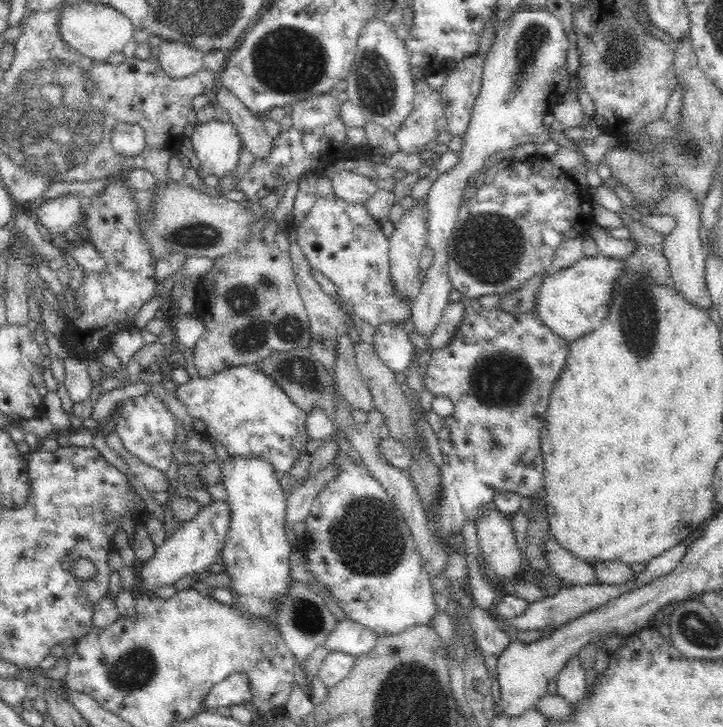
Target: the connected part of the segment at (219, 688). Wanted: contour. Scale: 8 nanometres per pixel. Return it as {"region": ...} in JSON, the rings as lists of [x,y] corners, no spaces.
{"region":[[[232,673],[226,680],[214,684],[202,700],[203,708],[215,710],[219,706],[234,706],[250,701],[252,691],[244,673]]]}

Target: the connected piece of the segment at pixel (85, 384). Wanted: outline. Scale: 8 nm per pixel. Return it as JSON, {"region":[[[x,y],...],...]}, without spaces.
{"region":[[[69,357],[63,361],[65,386],[70,399],[74,404],[91,399],[93,380],[88,373],[88,360]]]}

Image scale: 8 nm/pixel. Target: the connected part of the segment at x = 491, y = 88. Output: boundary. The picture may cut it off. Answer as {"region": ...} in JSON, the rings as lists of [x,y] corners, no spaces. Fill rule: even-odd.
{"region":[[[522,3],[497,27],[492,47],[485,56],[481,89],[470,115],[469,127],[462,138],[462,148],[458,154],[457,163],[449,171],[439,173],[425,199],[426,225],[428,225],[427,246],[432,249],[433,260],[424,272],[425,277],[421,283],[420,294],[410,308],[416,330],[422,336],[431,337],[438,327],[441,315],[449,303],[450,291],[453,289],[449,277],[448,245],[459,213],[459,206],[463,201],[462,190],[466,184],[475,178],[477,171],[483,166],[484,160],[488,156],[502,152],[502,150],[515,149],[517,146],[530,142],[535,145],[544,144],[551,138],[551,129],[546,129],[543,120],[555,104],[560,102],[562,96],[567,92],[570,79],[574,77],[566,73],[566,66],[564,65],[566,50],[568,50],[568,42],[564,30],[562,30],[560,19],[545,6]]]}

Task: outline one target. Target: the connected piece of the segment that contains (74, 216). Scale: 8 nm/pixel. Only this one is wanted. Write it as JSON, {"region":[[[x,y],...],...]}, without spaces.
{"region":[[[71,193],[52,195],[38,206],[36,213],[46,238],[49,234],[52,236],[64,235],[72,224],[78,222],[80,218],[80,197]]]}

